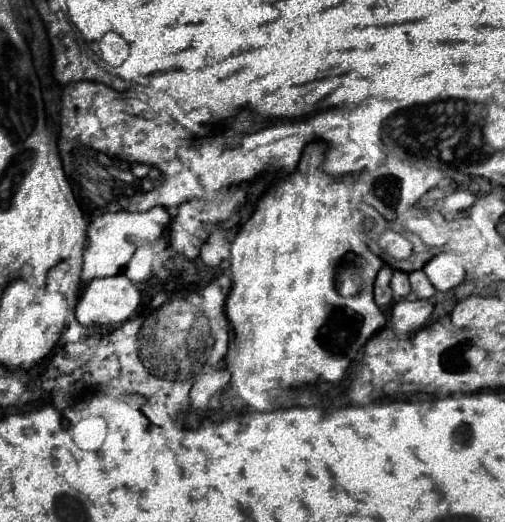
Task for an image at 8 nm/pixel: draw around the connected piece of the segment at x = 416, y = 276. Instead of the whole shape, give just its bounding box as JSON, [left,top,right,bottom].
[409,269,435,299]

